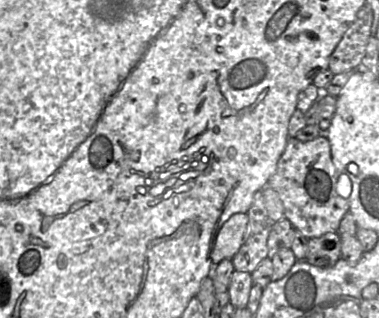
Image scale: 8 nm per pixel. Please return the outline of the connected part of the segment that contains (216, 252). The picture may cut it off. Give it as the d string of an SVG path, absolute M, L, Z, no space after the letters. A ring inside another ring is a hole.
M247 213L233 214L220 228L211 252L213 265L235 256L244 242L249 218Z

